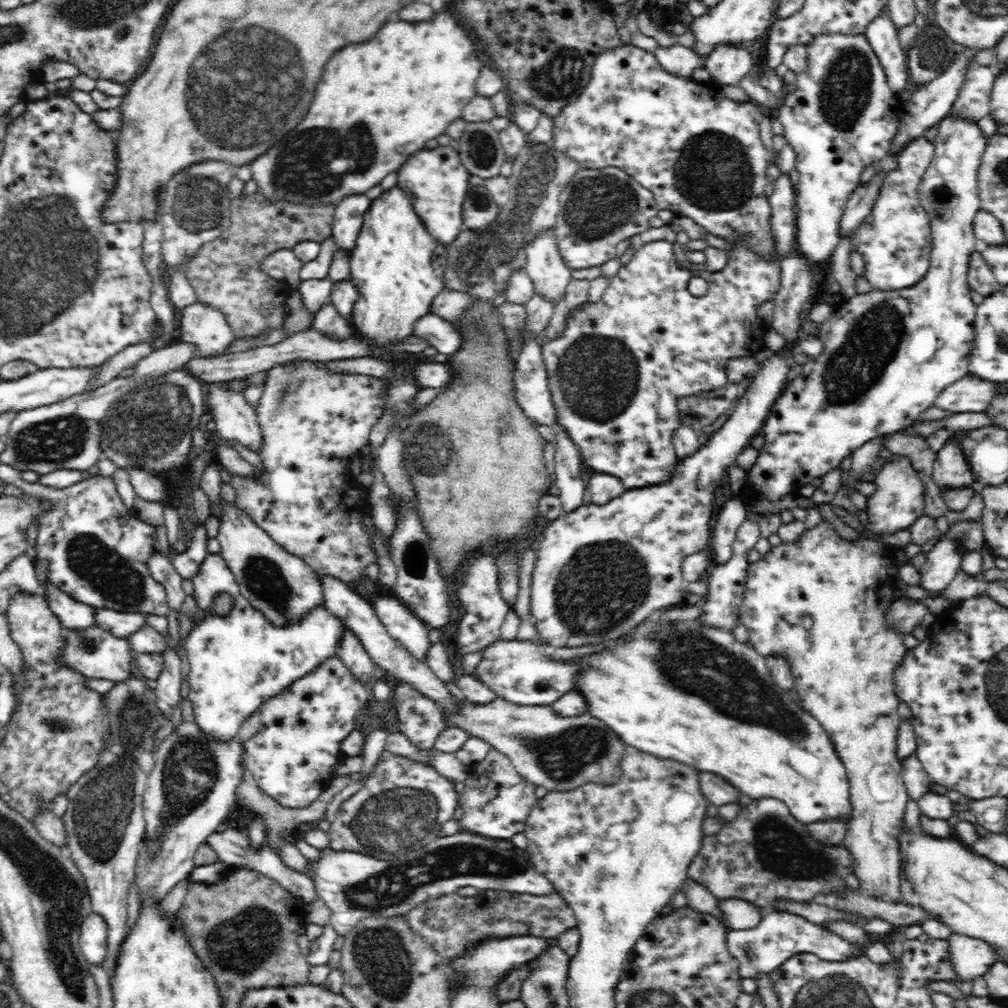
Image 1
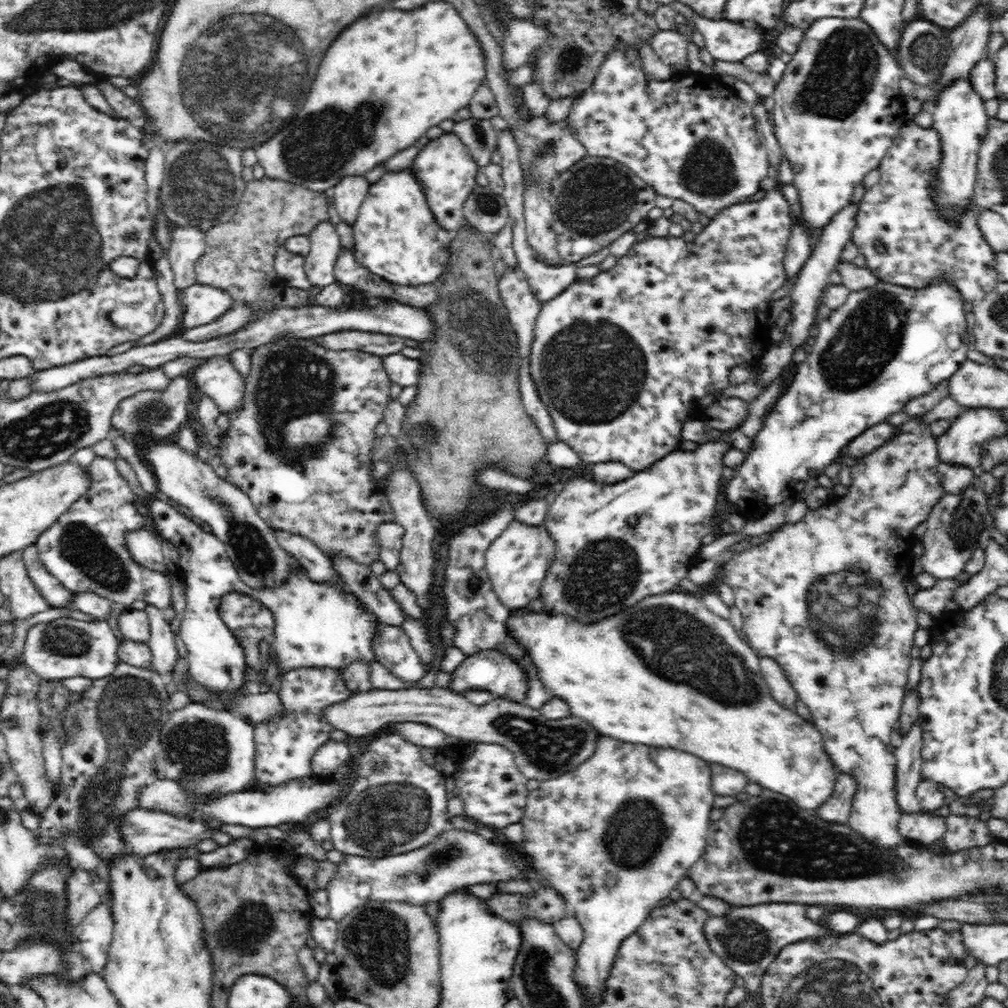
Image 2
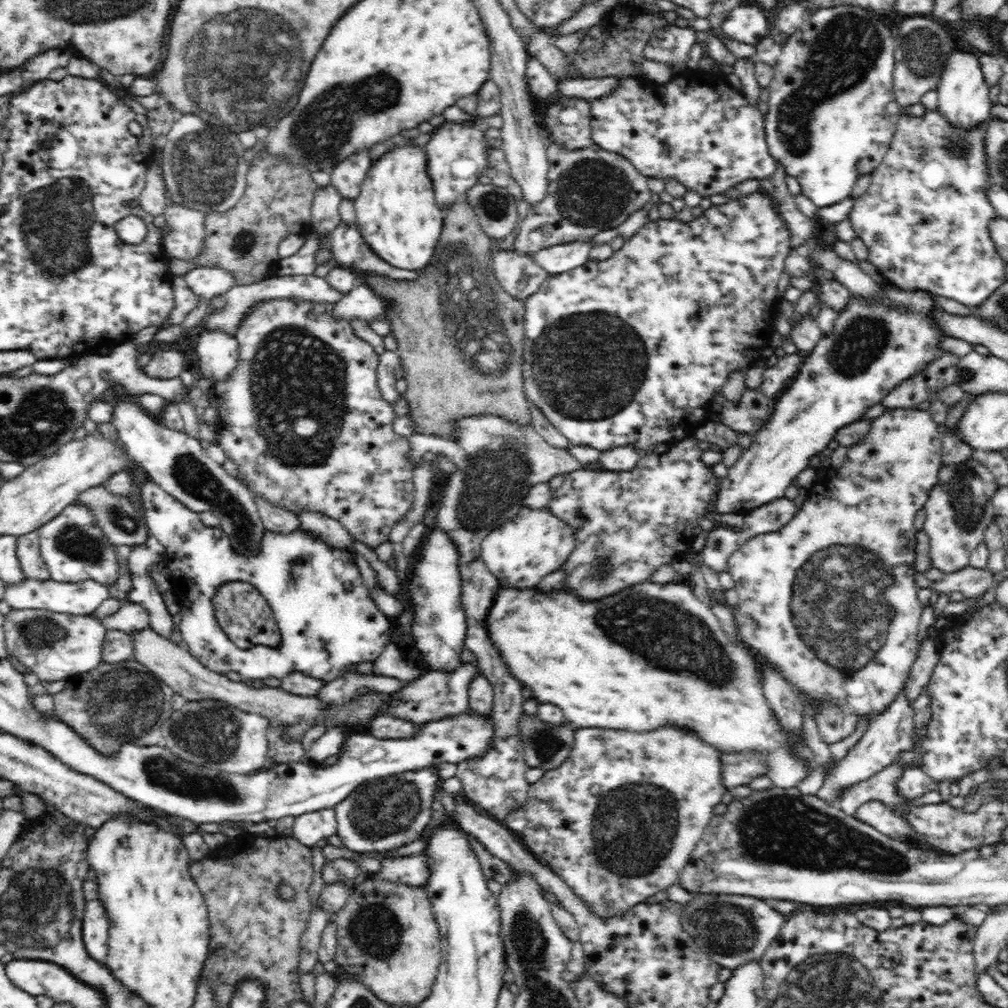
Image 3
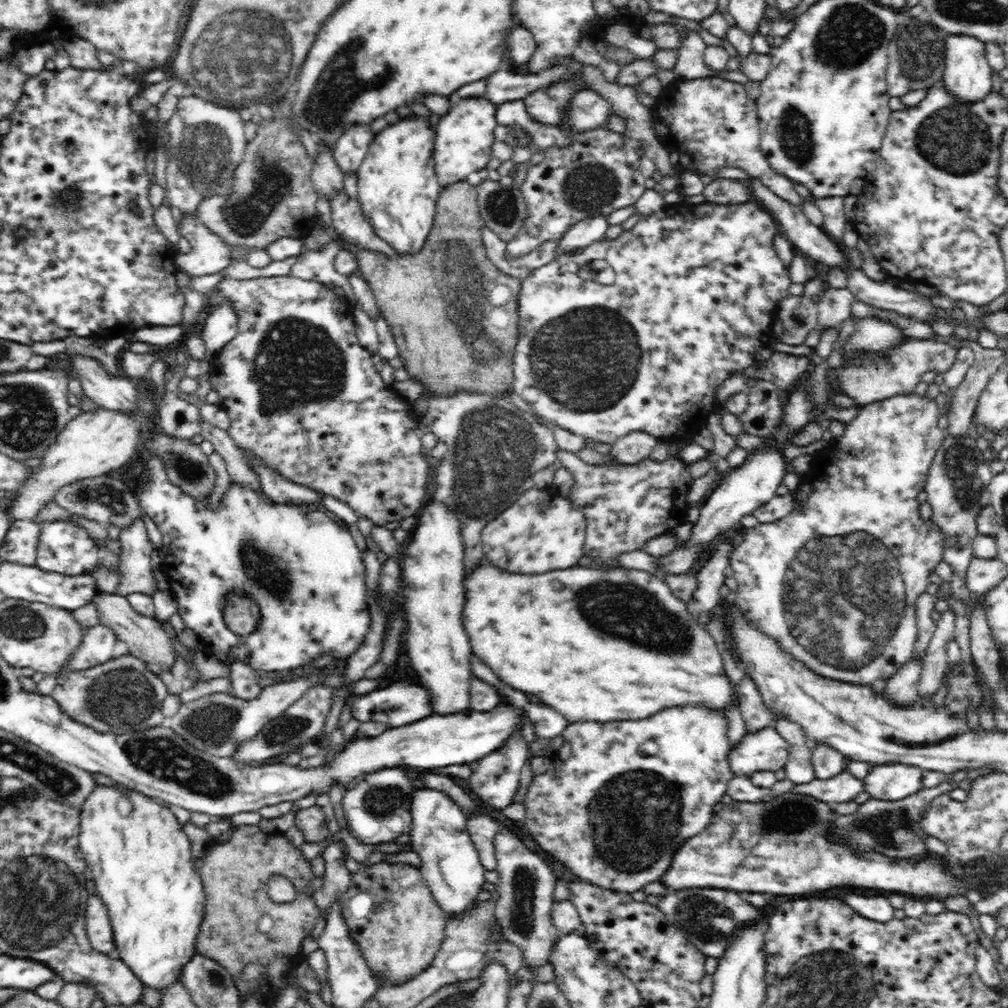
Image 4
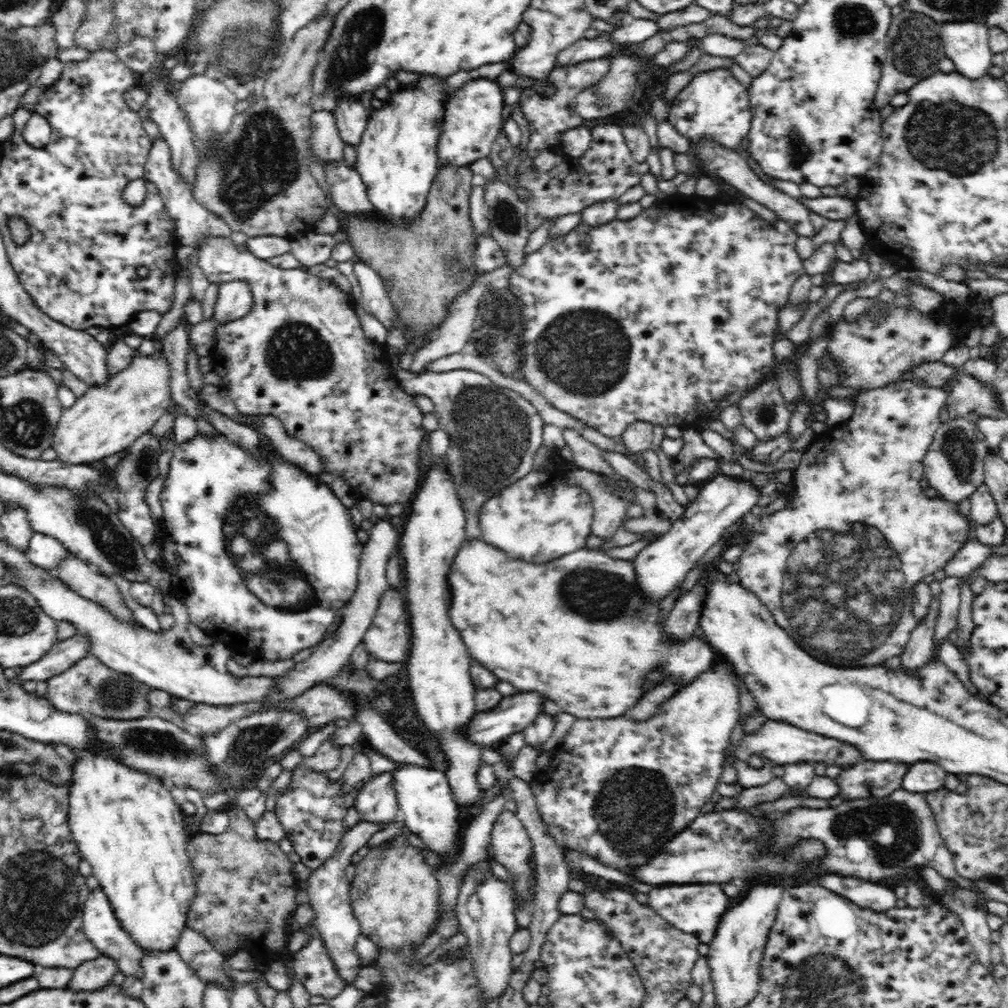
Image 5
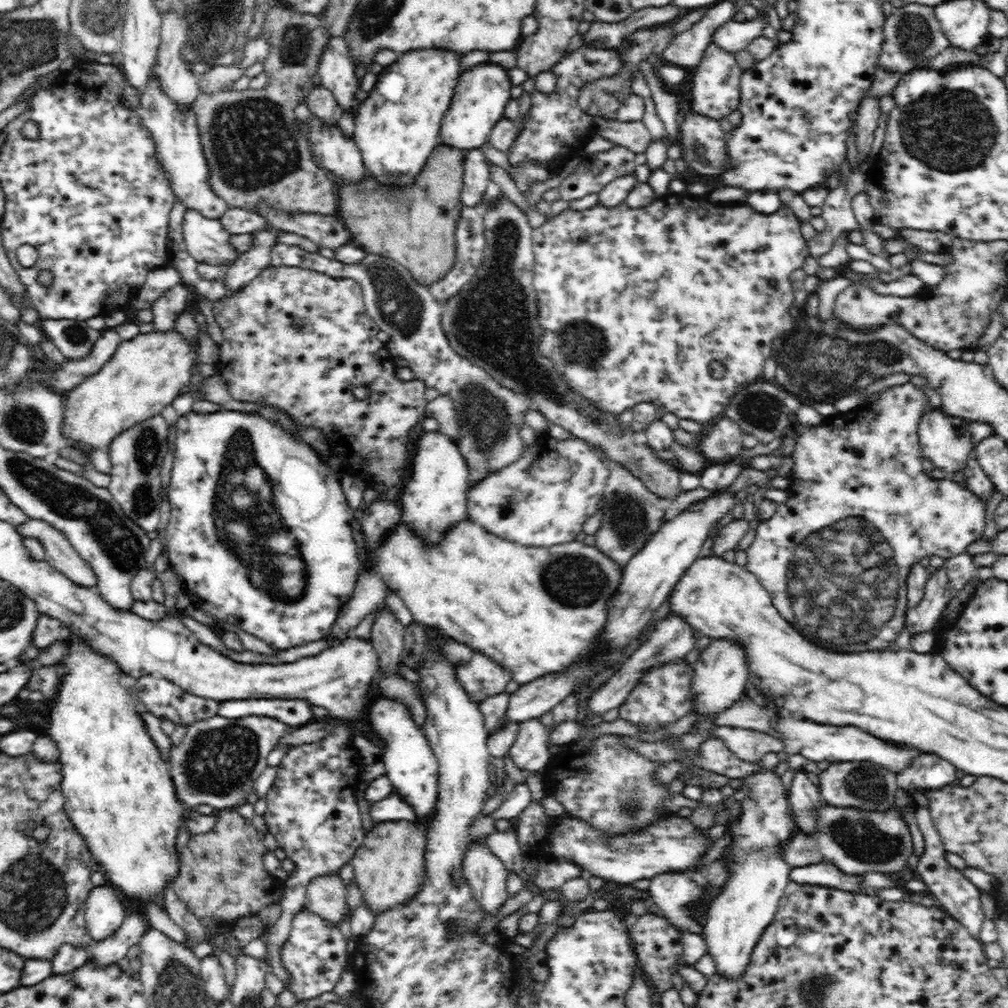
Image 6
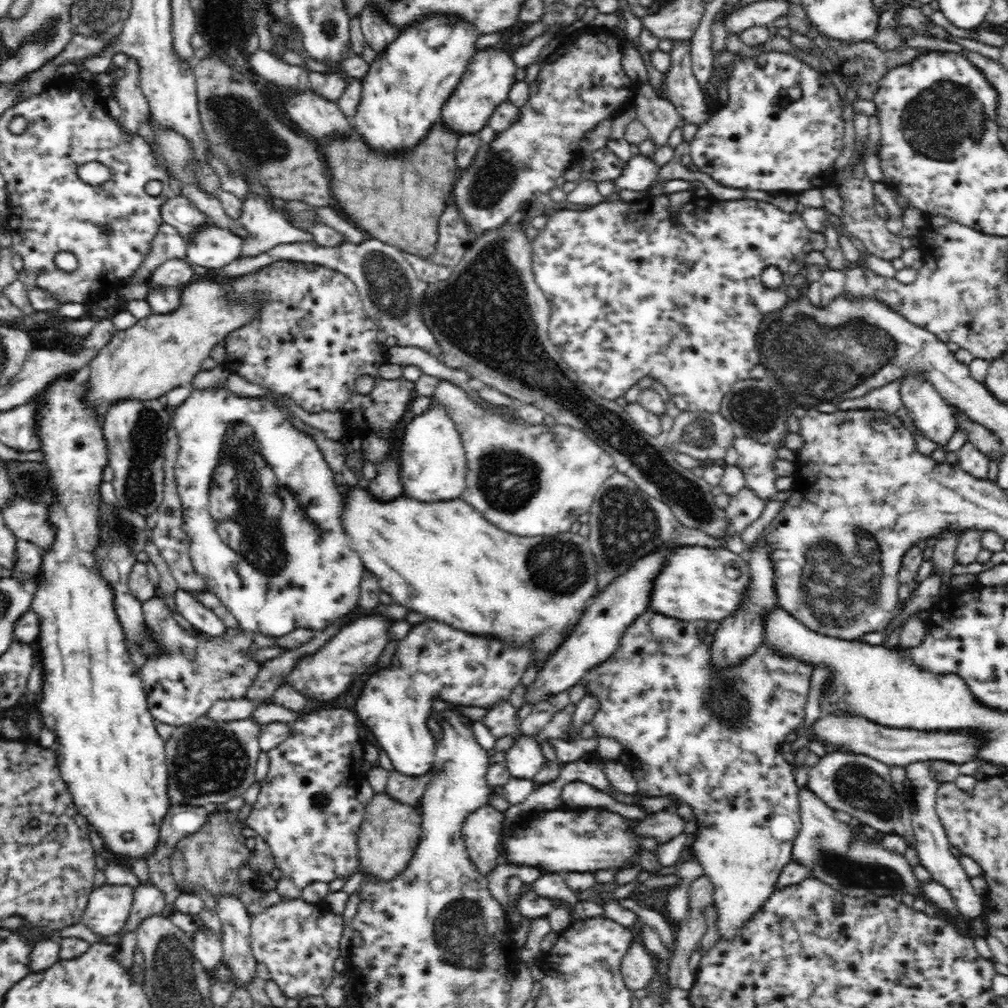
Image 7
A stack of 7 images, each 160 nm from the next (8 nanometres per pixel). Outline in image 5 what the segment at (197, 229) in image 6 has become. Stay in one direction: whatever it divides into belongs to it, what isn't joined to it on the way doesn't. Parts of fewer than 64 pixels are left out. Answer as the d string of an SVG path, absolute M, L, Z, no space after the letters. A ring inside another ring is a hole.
M205 237L196 250L196 257L199 260L198 265L204 271L208 282L224 284L224 282L232 282L232 280L243 280L251 288L253 306L250 313L238 318L238 320L232 320L232 322L226 322L226 324L218 324L215 328L216 343L210 352L213 371L222 378L220 388L228 393L239 412L246 415L269 414L281 420L288 436L298 438L298 441L310 445L310 447L314 448L316 454L319 454L323 464L323 472L334 474L334 476L346 480L357 498L364 497L374 504L383 504L386 507L390 506L390 504L398 504L398 502L403 505L411 502L423 479L422 472L420 472L420 449L422 449L424 434L427 433L422 426L425 414L416 406L414 396L404 391L398 385L399 381L394 375L387 372L382 365L382 356L386 353L385 349L381 344L370 340L364 335L362 325L360 325L355 312L356 303L351 293L342 290L341 287L338 287L328 279L308 272L302 266L290 270L271 266L265 260L256 258L248 250L240 250L234 245L231 237Z

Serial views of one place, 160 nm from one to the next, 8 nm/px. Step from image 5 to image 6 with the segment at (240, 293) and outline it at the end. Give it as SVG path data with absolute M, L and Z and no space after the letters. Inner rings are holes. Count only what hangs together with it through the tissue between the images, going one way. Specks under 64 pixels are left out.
M262 230L251 233L251 236L253 236L253 247L240 254L240 258L228 267L223 278L228 297L242 290L242 286L246 286L264 268L271 265L271 248L278 244L278 234Z

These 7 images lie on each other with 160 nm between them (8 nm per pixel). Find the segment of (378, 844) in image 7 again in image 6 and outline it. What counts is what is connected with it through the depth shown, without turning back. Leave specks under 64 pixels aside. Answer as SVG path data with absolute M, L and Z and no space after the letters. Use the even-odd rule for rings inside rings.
M416 820L375 823L351 858L353 880L362 893L363 902L368 905L375 917L386 912L388 908L406 904L422 888L422 882L426 878L426 836L418 825Z

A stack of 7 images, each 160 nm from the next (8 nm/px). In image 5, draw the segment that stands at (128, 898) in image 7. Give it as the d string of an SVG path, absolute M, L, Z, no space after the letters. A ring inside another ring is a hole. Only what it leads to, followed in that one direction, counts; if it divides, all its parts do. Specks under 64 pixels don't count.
M101 888L94 889L89 893L81 917L86 938L92 942L101 954L111 956L115 960L118 970L123 972L125 976L135 976L142 980L144 969L140 965L140 960L142 960L143 950L122 929L122 923L117 919L109 898Z

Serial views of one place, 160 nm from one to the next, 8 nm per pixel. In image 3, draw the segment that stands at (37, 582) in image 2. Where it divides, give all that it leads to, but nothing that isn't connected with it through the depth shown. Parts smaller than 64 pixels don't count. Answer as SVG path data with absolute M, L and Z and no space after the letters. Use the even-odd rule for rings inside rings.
M37 530L16 537L16 555L18 555L18 561L20 561L25 578L40 582L51 579L50 571L41 557Z

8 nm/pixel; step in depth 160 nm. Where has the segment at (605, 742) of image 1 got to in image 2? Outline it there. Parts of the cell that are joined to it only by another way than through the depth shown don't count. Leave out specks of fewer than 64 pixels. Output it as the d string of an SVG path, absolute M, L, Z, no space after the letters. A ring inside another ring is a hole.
M408 688L403 690L372 689L354 693L348 700L334 702L322 713L321 719L333 729L358 737L381 733L393 723L412 722L434 726L449 737L472 742L479 746L506 747L513 755L518 770L526 779L546 781L574 770L596 750L598 732L580 718L547 720L539 709L500 697L487 704L474 705L450 689Z

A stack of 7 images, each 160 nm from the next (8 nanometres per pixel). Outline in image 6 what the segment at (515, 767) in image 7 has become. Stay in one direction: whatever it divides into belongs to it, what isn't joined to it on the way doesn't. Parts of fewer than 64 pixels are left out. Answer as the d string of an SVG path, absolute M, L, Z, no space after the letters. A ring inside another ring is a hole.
M537 719L520 723L518 736L510 746L509 755L518 769L526 772L542 771L552 758L548 750L548 730Z

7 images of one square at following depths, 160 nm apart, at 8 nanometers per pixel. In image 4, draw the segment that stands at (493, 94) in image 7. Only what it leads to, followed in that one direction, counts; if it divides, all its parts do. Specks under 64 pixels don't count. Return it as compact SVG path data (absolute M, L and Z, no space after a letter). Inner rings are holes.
M483 96L462 98L451 105L448 114L440 117L435 129L434 152L436 175L442 190L458 182L467 181L472 172L487 168L490 163L493 144L495 143L494 128L498 126L496 105Z

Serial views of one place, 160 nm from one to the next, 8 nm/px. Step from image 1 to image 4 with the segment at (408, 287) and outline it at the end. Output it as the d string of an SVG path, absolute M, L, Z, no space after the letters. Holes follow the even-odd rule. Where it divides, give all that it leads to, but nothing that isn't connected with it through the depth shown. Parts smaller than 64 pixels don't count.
M416 114L412 119L400 119L402 124L398 126L389 124L382 133L373 134L366 158L357 173L357 200L362 213L380 239L388 243L397 254L416 254L425 246L434 227L434 214L442 186L438 183L433 157L435 129L430 127L428 118Z

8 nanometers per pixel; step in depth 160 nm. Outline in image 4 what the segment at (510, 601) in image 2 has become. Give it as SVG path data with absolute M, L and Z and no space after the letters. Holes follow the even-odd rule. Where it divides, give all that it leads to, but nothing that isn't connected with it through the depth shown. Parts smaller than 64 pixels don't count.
M532 486L514 501L514 506L502 510L492 518L481 532L483 554L492 566L509 571L510 574L544 574L550 570L562 570L577 564L583 556L586 534L585 514L568 498L554 494L550 489L536 489Z

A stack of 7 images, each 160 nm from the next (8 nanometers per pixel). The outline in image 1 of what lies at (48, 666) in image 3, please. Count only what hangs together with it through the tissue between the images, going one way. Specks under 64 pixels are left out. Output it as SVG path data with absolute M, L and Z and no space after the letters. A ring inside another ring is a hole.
M97 625L84 630L64 629L65 646L59 655L59 663L76 670L88 679L106 679L113 683L125 682L132 675L132 650L127 639L116 638Z

